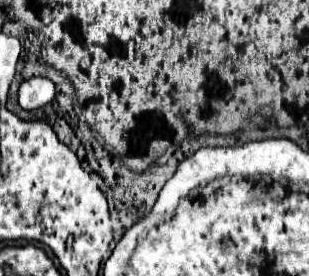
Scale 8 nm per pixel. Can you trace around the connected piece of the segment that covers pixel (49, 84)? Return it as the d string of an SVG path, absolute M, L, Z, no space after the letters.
M32 76L22 80L18 88L18 104L24 110L36 110L54 98L54 82L42 76Z

